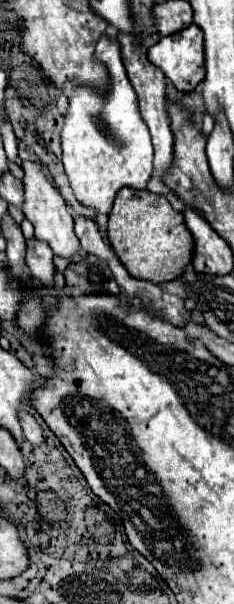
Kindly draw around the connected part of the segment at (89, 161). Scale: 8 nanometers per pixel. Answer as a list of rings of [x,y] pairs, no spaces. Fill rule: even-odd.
[[[104,35],[96,45],[96,59],[100,59],[110,73],[110,91],[106,95],[96,93],[90,87],[74,87],[70,97],[68,115],[62,129],[62,161],[70,179],[70,187],[80,205],[108,215],[116,193],[122,187],[146,189],[152,177],[152,143],[146,123],[140,117],[138,97],[128,81],[126,69],[120,57],[120,45],[116,39]],[[98,121],[106,121],[108,131],[102,133]]]

